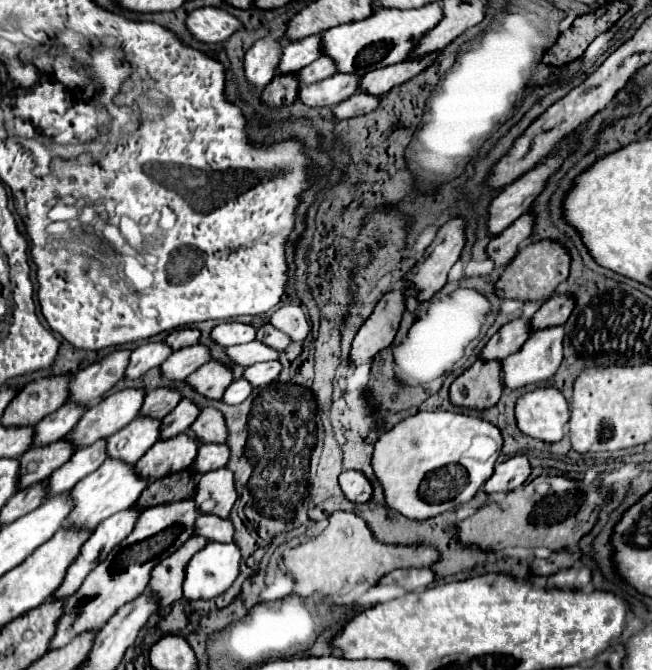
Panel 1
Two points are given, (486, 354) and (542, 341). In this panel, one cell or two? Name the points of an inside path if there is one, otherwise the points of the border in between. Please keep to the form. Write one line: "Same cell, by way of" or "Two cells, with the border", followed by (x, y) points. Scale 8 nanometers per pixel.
Two cells, with the border (502, 361), (516, 354), (521, 349), (521, 346), (532, 336), (532, 333)

